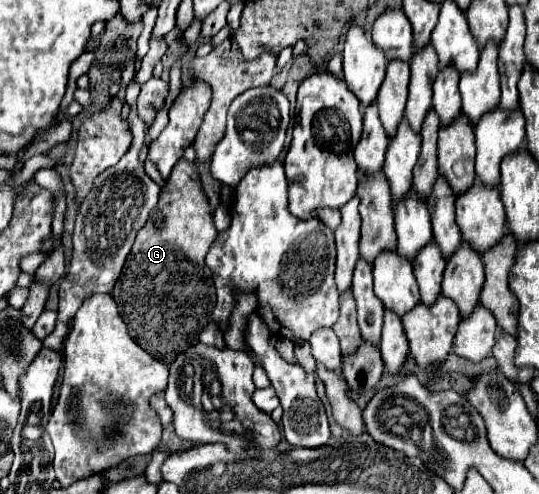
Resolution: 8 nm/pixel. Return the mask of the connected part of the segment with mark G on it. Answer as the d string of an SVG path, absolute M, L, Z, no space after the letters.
M179 159L163 185L157 207L137 233L123 273L113 289L113 299L119 305L129 335L165 365L171 365L177 355L197 343L199 333L211 321L215 285L205 265L205 255L213 235L217 235L217 229L201 183L197 183L197 171L193 163Z

